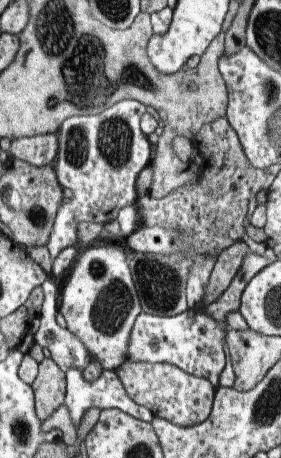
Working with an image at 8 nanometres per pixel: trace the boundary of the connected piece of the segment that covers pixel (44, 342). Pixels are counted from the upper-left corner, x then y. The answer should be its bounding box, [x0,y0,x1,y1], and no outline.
[34,280,93,370]

